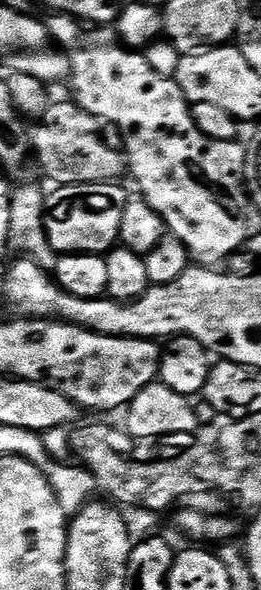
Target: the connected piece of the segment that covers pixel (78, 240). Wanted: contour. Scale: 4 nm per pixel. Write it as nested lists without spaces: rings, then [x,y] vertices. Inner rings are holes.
[[[119,182],[114,183],[70,183],[55,188],[53,195],[49,194],[44,201],[44,224],[46,237],[50,245],[60,255],[77,255],[90,253],[91,255],[104,255],[117,246],[122,229],[122,209],[129,199],[129,192],[120,188]]]

